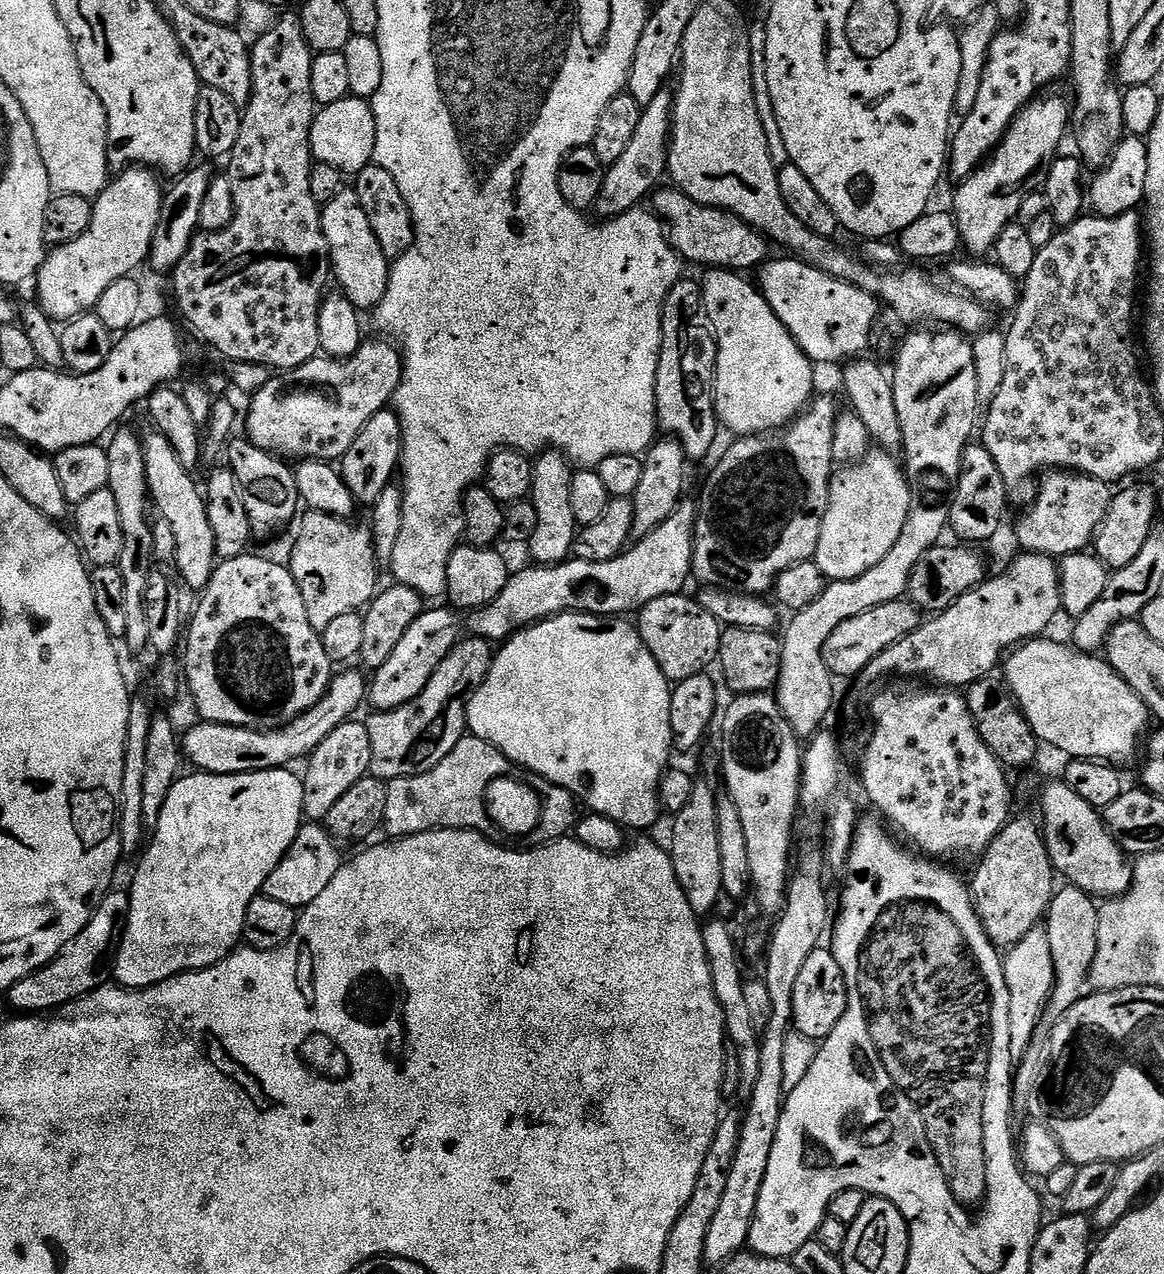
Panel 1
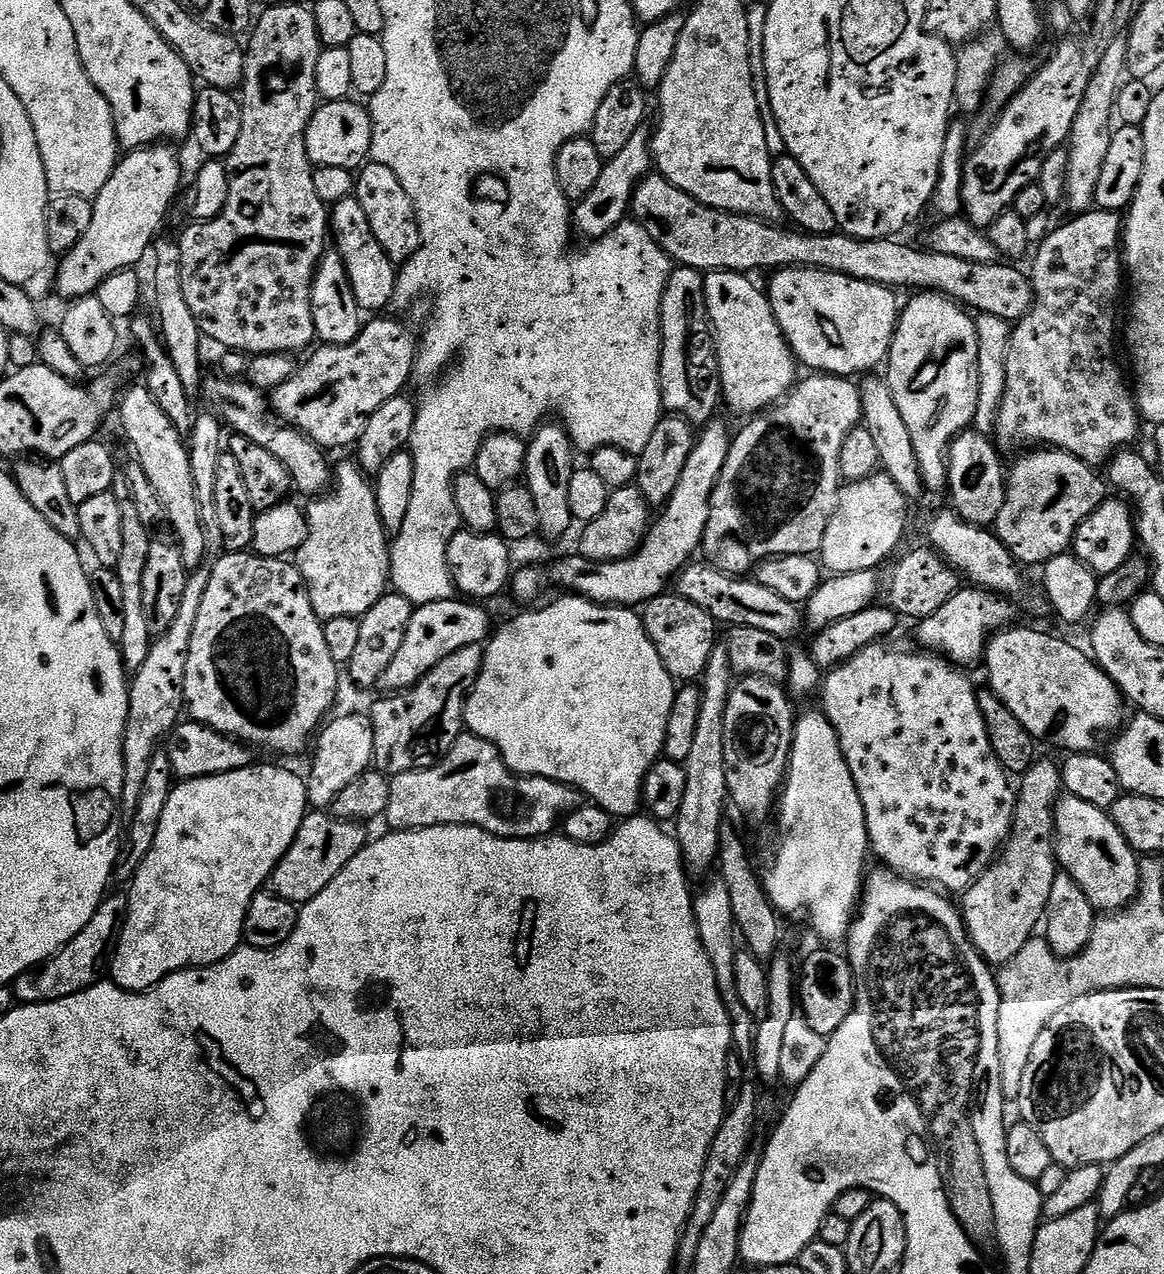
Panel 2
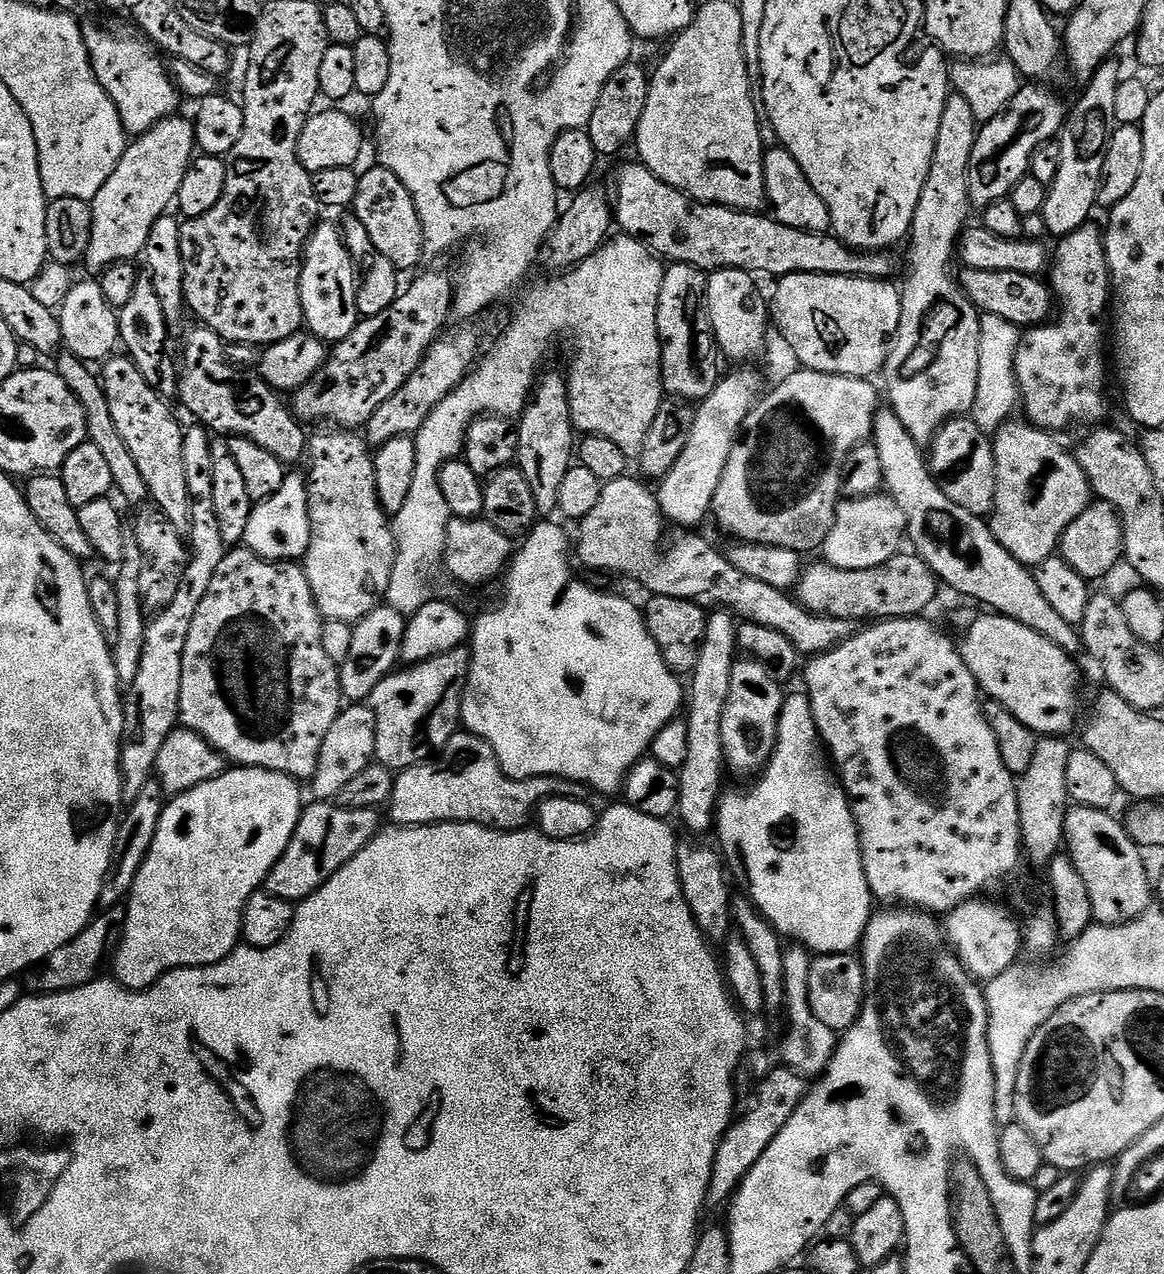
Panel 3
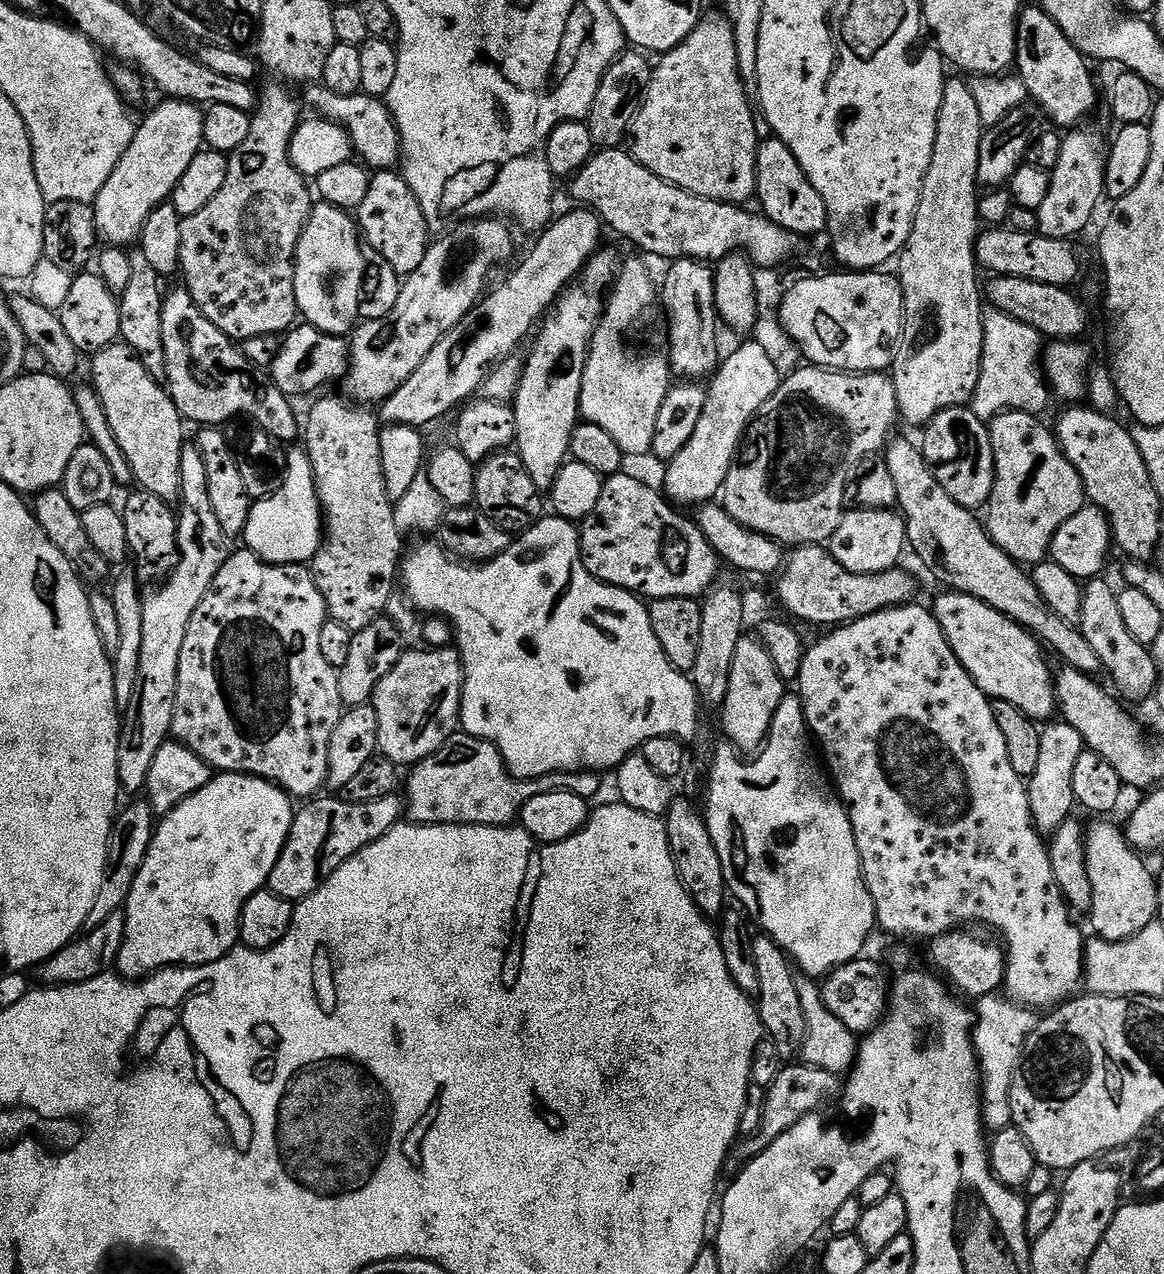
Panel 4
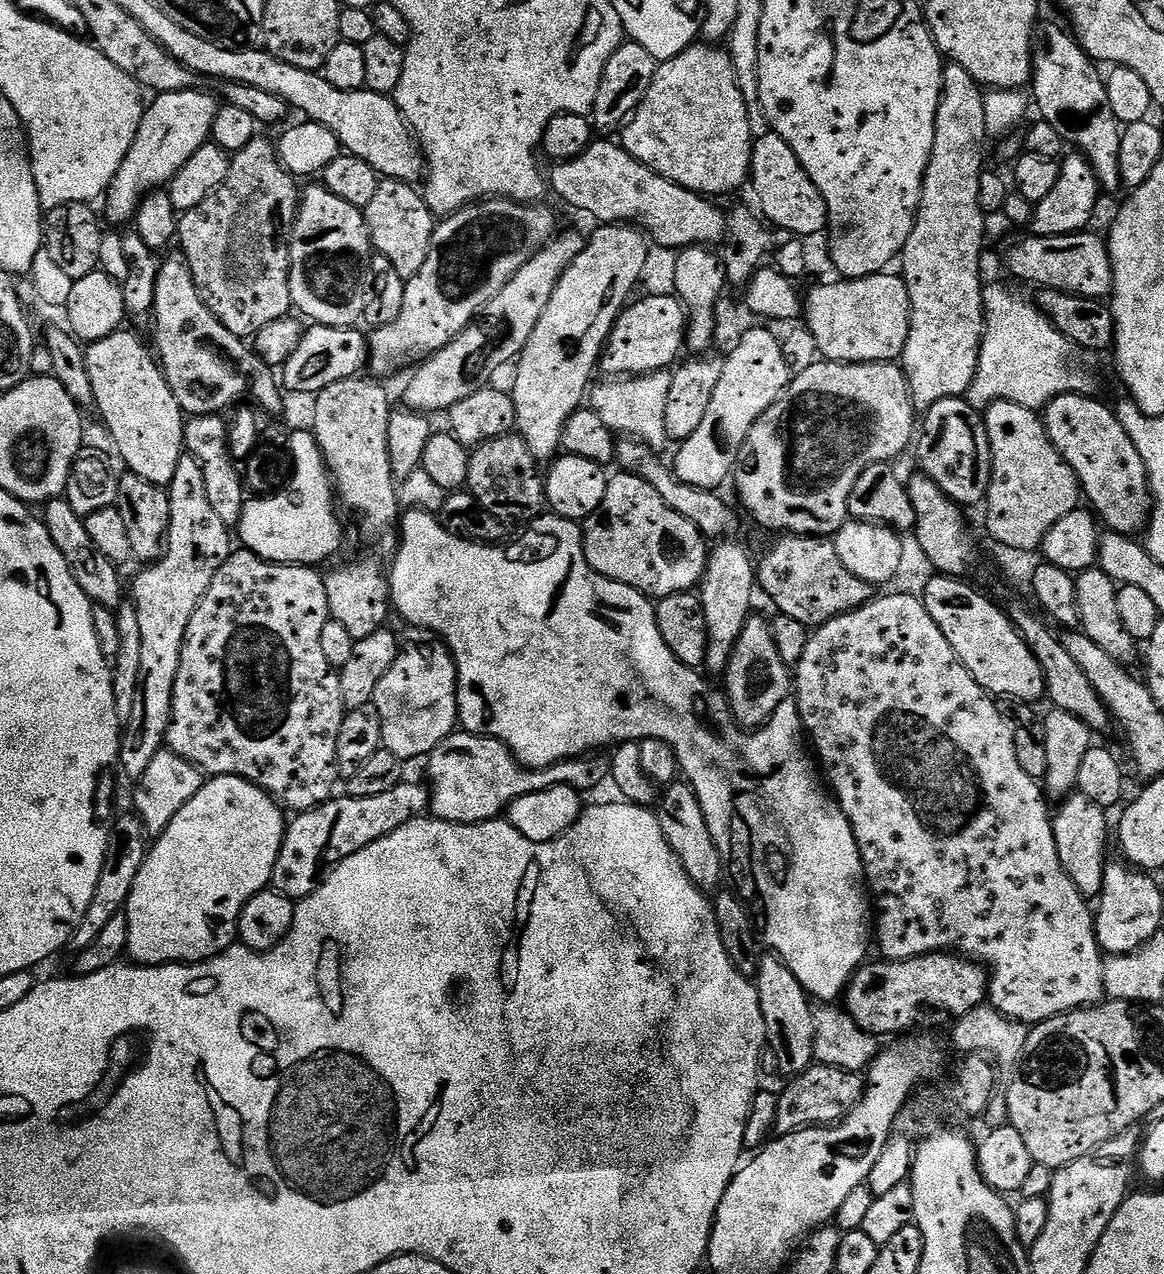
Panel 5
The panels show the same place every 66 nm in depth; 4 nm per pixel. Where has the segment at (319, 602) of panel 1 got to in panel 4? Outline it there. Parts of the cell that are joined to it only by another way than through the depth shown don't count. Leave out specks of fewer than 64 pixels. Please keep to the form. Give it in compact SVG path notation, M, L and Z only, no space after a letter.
M321 395L316 405L308 412L308 420L302 424L302 444L303 451L307 452L310 458L310 466L314 474L314 482L316 483L316 492L320 496L320 510L324 513L324 539L316 557L310 561L310 571L314 582L318 586L318 590L322 590L322 598L328 607L328 615L331 619L339 622L343 628L355 634L362 631L366 626L370 626L370 622L381 619L387 613L388 603L398 588L398 573L402 568L402 551L400 552L400 539L402 533L396 524L396 509L394 501L386 494L386 480L382 478L382 446L380 445L380 429L381 421L378 419L375 411L369 410L364 406L357 406L355 403L349 402L347 399L339 400L336 396Z

